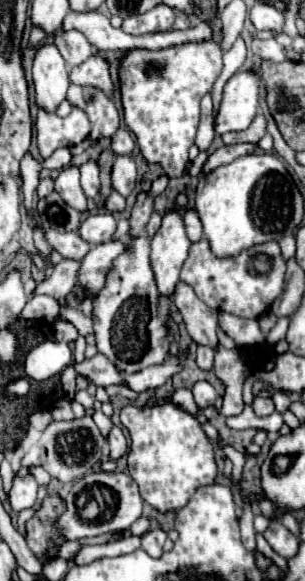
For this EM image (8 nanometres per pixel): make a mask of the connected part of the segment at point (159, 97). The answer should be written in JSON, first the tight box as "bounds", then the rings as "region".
{"bounds":[119,34,223,178],"region":[[[219,34],[209,42],[181,44],[173,50],[131,50],[119,66],[119,86],[123,120],[137,136],[137,144],[147,162],[157,162],[169,178],[181,178],[189,148],[199,126],[199,102],[211,92],[223,70]]]}

